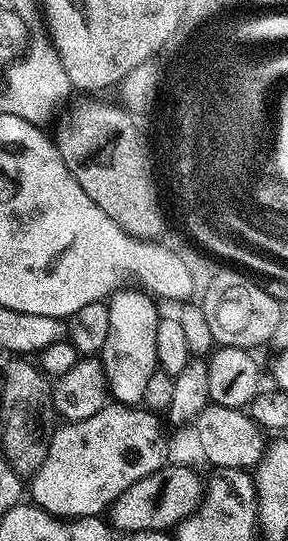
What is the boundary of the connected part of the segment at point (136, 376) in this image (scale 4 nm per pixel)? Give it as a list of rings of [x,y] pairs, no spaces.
[[[124,287],[108,301],[111,331],[100,352],[109,396],[117,404],[138,407],[143,404],[148,379],[158,369],[156,359],[156,327],[160,310],[149,294],[134,287]]]

